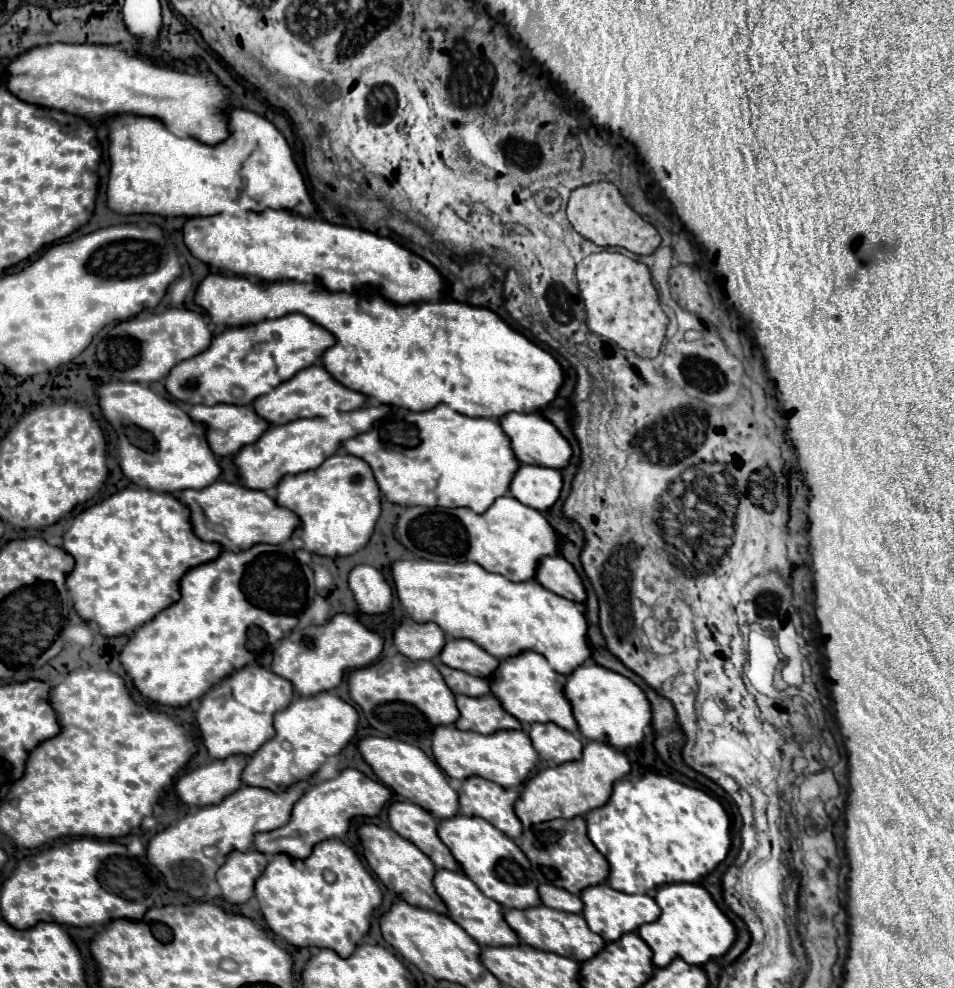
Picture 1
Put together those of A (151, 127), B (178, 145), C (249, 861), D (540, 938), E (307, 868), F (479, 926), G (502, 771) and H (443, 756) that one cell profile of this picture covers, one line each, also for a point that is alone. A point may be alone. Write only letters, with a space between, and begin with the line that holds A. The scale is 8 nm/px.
A B
C
D
E
F
G H

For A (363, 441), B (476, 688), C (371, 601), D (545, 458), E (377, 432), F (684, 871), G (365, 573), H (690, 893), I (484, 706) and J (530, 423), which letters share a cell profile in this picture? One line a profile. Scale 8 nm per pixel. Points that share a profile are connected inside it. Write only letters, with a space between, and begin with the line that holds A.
A E
B
C G
D J
F
H
I

